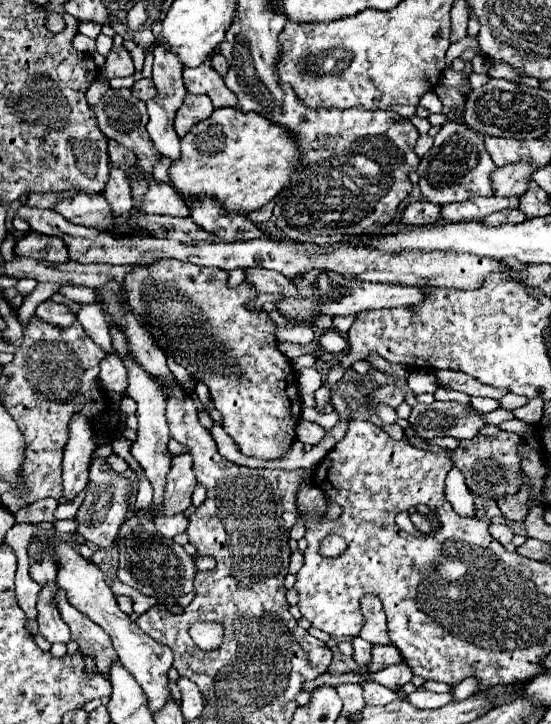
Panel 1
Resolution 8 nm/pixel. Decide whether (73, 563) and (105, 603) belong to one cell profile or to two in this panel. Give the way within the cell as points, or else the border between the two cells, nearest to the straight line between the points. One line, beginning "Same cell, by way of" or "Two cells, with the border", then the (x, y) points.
Same cell, by way of (84, 588)

